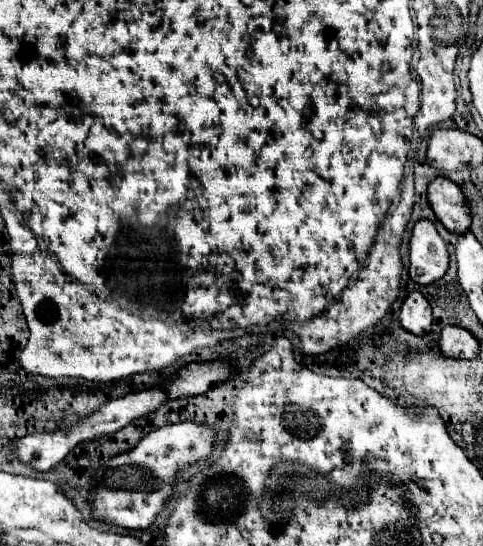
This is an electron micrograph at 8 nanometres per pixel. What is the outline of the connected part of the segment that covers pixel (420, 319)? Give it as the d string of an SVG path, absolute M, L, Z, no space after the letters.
M411 292L405 300L403 300L403 306L401 306L401 312L399 312L399 322L401 326L415 334L415 336L423 336L431 330L431 308L429 308L429 302L425 300L425 296L421 292Z

